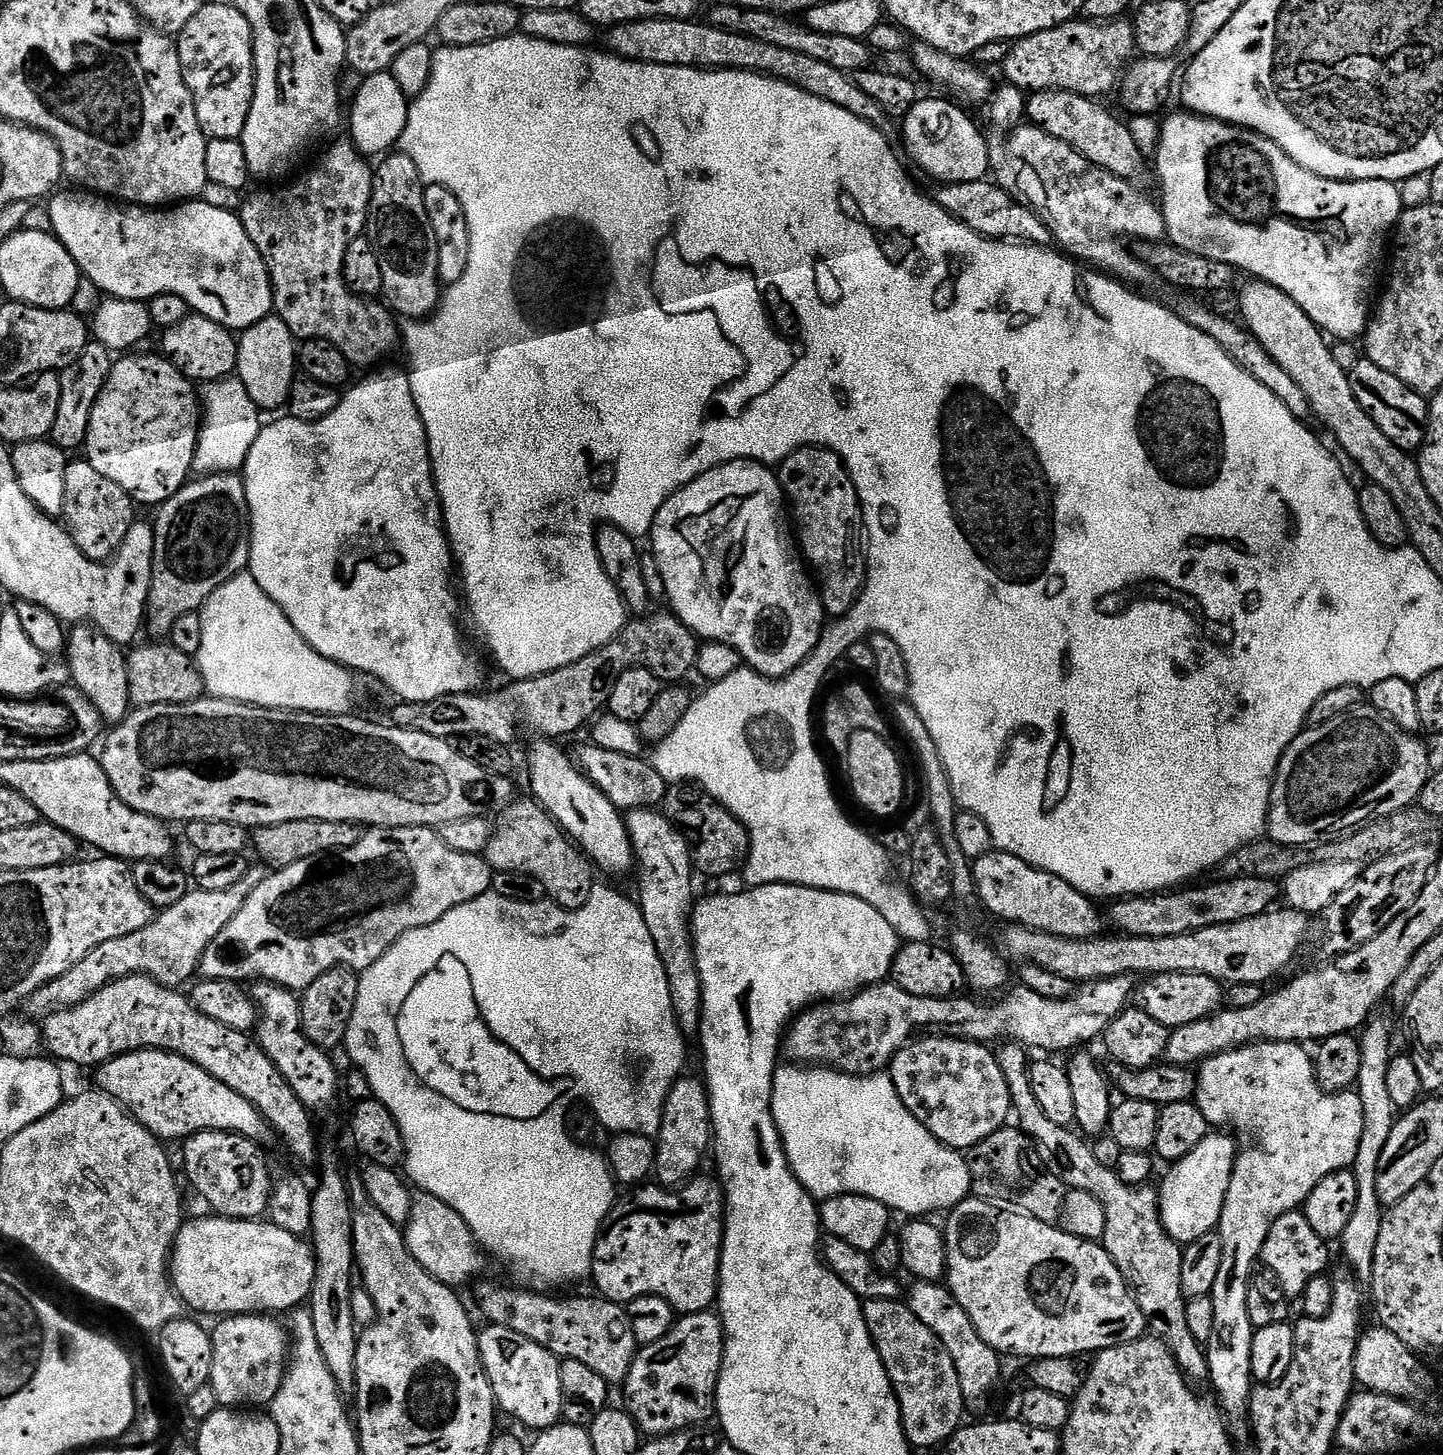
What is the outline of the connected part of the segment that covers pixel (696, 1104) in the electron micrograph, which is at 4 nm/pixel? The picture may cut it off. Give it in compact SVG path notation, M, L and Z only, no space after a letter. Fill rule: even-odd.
M681 1078L676 1081L672 1093L664 1107L664 1126L660 1129L658 1143L656 1144L655 1179L660 1179L664 1186L676 1186L687 1176L696 1172L700 1159L709 1155L710 1145L714 1140L712 1131L712 1106L708 1089L703 1083L696 1080Z

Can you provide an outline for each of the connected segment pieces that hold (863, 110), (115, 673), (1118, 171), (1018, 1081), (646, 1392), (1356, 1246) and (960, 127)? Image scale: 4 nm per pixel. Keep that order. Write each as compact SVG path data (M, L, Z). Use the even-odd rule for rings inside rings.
M665 18L615 24L603 33L603 47L611 55L620 56L624 60L637 60L643 64L739 70L775 76L776 79L786 80L789 84L794 84L834 106L842 106L842 110L850 110L854 118L862 118L862 122L874 126L874 130L878 130L882 138L890 142L895 141L895 136L897 139L897 121L888 115L877 100L870 98L870 94L866 94L866 90L862 90L849 73L834 66L826 66L826 62L818 62L818 58L810 58L801 52L786 50L770 42L758 42L758 38L750 38L737 32L718 30L707 22L695 24L696 22L692 18Z
M80 622L71 629L66 640L66 663L70 669L70 680L92 699L96 712L111 722L119 722L128 715L128 662L121 645L115 644L109 636L88 622Z
M1034 92L1027 97L1028 110L1027 119L1031 121L1035 127L1041 128L1046 134L1050 134L1054 138L1058 138L1062 142L1066 142L1066 146L1070 146L1078 154L1082 154L1082 158L1086 158L1096 168L1106 170L1110 174L1120 176L1123 180L1135 181L1136 175L1144 168L1144 156L1140 153L1140 148L1136 145L1136 136L1115 116L1112 112L1107 112L1103 108L1103 103L1097 102L1095 99L1079 96L1076 92Z
M1013 1043L1001 1048L1004 1049L996 1052L996 1061L1010 1090L1015 1119L1016 1116L1020 1119L1019 1129L1042 1153L1047 1171L1055 1179L1067 1184L1069 1189L1086 1190L1086 1194L1094 1194L1094 1198L1102 1202L1106 1210L1106 1234L1102 1241L1104 1249L1128 1283L1132 1297L1144 1315L1147 1331L1168 1347L1168 1352L1176 1359L1180 1371L1189 1381L1207 1381L1208 1357L1194 1334L1190 1334L1190 1325L1186 1323L1186 1297L1182 1294L1184 1254L1181 1245L1164 1228L1157 1189L1122 1182L1116 1169L1102 1166L1102 1162L1094 1158L1092 1144L1079 1131L1058 1122L1050 1122L1044 1112L1044 1104L1034 1098L1028 1068L1029 1053L1021 1045Z
M715 1311L684 1314L677 1319L666 1338L641 1347L632 1363L632 1369L626 1381L628 1388L627 1411L631 1412L641 1433L659 1438L684 1428L694 1428L713 1419L716 1410L716 1388L720 1382L720 1371L724 1366L726 1337L724 1322Z
M1376 1019L1368 1020L1359 1037L1362 1066L1358 1070L1354 1091L1360 1095L1362 1102L1364 1129L1354 1165L1358 1182L1358 1206L1354 1206L1354 1214L1350 1214L1350 1223L1347 1224L1342 1237L1345 1254L1358 1260L1372 1259L1372 1246L1378 1246L1378 1230L1382 1219L1382 1205L1376 1193L1378 1158L1382 1158L1382 1150L1386 1142L1390 1142L1390 1130L1394 1130L1398 1119L1396 1104L1392 1101L1392 1088L1388 1085L1388 1063L1392 1060L1392 1032L1386 1021Z
M917 99L914 107L903 117L902 140L904 136L904 144L913 162L922 171L929 172L933 181L957 184L985 179L990 172L989 141L984 140L979 126L964 113L967 111L959 103L948 100Z

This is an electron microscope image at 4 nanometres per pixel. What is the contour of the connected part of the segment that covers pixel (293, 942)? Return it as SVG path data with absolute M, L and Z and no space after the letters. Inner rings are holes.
M435 827L372 828L361 835L358 843L349 848L343 848L341 852L330 852L326 856L315 856L309 860L294 862L273 873L273 876L272 873L265 875L263 882L254 890L254 894L250 894L246 898L242 910L234 916L230 926L226 926L226 930L222 930L222 934L206 950L199 966L203 979L245 982L244 980L248 979L251 981L253 979L251 976L254 975L256 976L254 978L263 978L273 984L281 984L283 988L303 990L331 968L347 966L353 970L363 970L370 967L374 962L378 962L378 958L382 958L382 954L386 954L386 950L390 950L390 946L394 946L398 942L398 938L402 938L402 934L438 922L438 918L442 918L442 914L454 910L454 906L462 906L462 902L470 902L474 898L484 895L494 884L494 869L483 855L462 854L458 850L451 849L440 837L440 833Z

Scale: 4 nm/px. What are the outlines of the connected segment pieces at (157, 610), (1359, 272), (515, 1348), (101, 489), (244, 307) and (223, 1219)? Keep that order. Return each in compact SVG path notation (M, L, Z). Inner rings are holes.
M214 472L196 479L159 505L160 517L154 520L156 553L146 628L156 638L163 637L160 635L170 631L176 620L182 619L187 612L203 609L214 590L248 567L252 549L252 517L248 514L243 475Z
M1195 114L1183 115L1172 116L1161 126L1160 145L1156 148L1156 172L1160 175L1160 188L1164 191L1164 204L1162 200L1164 231L1171 247L1180 248L1190 254L1198 254L1202 258L1226 262L1241 273L1249 272L1249 277L1272 284L1290 298L1294 298L1294 302L1298 302L1298 306L1316 323L1317 328L1329 337L1337 336L1340 340L1352 340L1355 336L1356 339L1363 337L1370 319L1368 295L1372 292L1376 263L1379 262L1383 252L1385 255L1386 241L1400 221L1400 213L1406 207L1405 201L1400 201L1400 192L1396 189L1399 187L1390 180L1327 180L1298 166L1294 158L1290 158L1270 140L1261 139L1260 149L1255 144L1258 140L1256 133L1248 131L1247 128L1238 128L1234 124L1225 124L1222 120L1213 120Z
M497 1324L485 1327L485 1332L479 1333L478 1339L480 1341L480 1361L484 1363L484 1372L488 1375L488 1380L492 1384L492 1389L496 1395L496 1402L501 1413L509 1412L516 1420L521 1420L528 1428L536 1428L535 1430L543 1430L546 1428L552 1428L554 1425L561 1423L566 1407L566 1401L564 1399L564 1390L562 1388L562 1378L560 1377L560 1365L561 1361L554 1353L548 1348L538 1346L538 1342L530 1342L530 1338L522 1338L522 1334L514 1334L514 1330L509 1328L503 1328Z
M106 474L66 476L66 494L64 495L62 516L78 550L82 550L82 554L86 554L86 558L97 562L111 561L126 542L126 534L130 534L133 524L137 523L136 511L138 511L137 505L128 492L122 490L122 486L118 486L118 482L110 482L110 478L106 478Z
M87 190L72 191L76 192L57 191L55 195L47 201L47 203L49 202L48 216L52 219L50 228L56 239L61 240L66 251L72 255L74 262L80 267L81 273L83 273L87 279L89 276L89 278L104 291L104 294L117 296L123 300L143 300L145 302L154 299L156 296L161 296L162 294L178 294L178 298L182 298L187 302L189 309L191 309L193 313L210 318L214 322L218 322L222 326L233 330L243 330L254 326L259 320L267 318L273 311L274 289L272 280L268 277L268 263L264 261L262 254L254 246L254 242L250 242L250 234L246 234L244 221L237 213L235 216L234 213L227 212L226 209L219 208L216 204L207 204L204 198L197 198L191 202L180 202L175 206L129 206L127 203L117 202L115 199L105 198Z
M223 1214L211 1215L206 1217L205 1220L189 1219L187 1222L181 1224L180 1232L176 1235L176 1243L172 1249L170 1257L170 1279L181 1301L187 1307L189 1304L190 1307L197 1308L200 1312L213 1312L216 1318L238 1316L241 1314L277 1314L276 1312L284 1312L287 1308L296 1308L303 1300L305 1303L311 1297L312 1290L316 1287L318 1279L318 1256L314 1251L313 1245L307 1239L282 1230L277 1224L271 1222L259 1224L256 1220L244 1220L245 1218L233 1218Z

